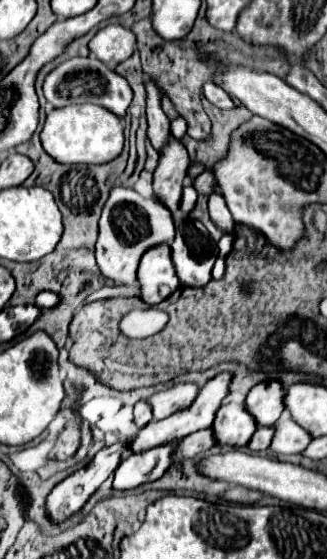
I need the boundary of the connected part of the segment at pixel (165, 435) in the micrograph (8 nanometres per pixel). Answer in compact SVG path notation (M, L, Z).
M221 373L215 379L211 379L205 387L199 389L199 395L195 397L193 405L189 405L189 409L181 409L181 413L173 413L173 417L161 419L161 421L151 421L149 425L145 425L143 429L139 429L133 435L133 441L129 441L129 451L131 453L141 453L145 449L153 449L153 445L165 445L165 443L177 443L181 441L181 437L187 437L199 429L207 429L211 427L215 413L221 405L221 399L227 395L227 387L229 387L231 375L229 373Z

